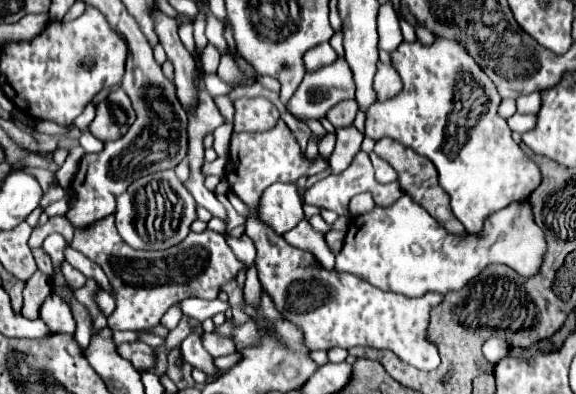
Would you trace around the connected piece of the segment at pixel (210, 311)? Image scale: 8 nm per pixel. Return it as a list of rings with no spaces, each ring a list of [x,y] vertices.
[[[189,297],[187,301],[181,301],[181,309],[185,315],[193,317],[195,321],[205,321],[209,317],[217,315],[217,313],[224,313],[226,309],[230,308],[228,302],[223,302],[218,298],[207,301],[205,299],[195,299],[195,297]]]

